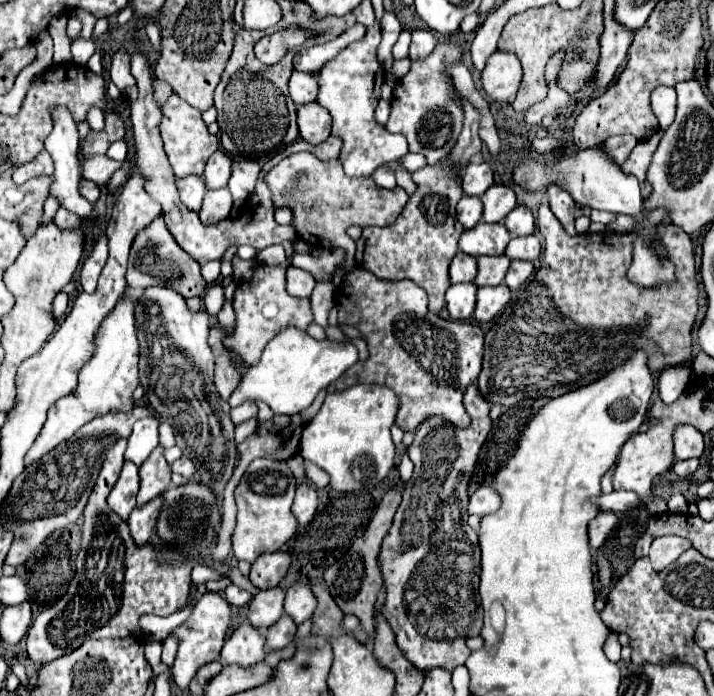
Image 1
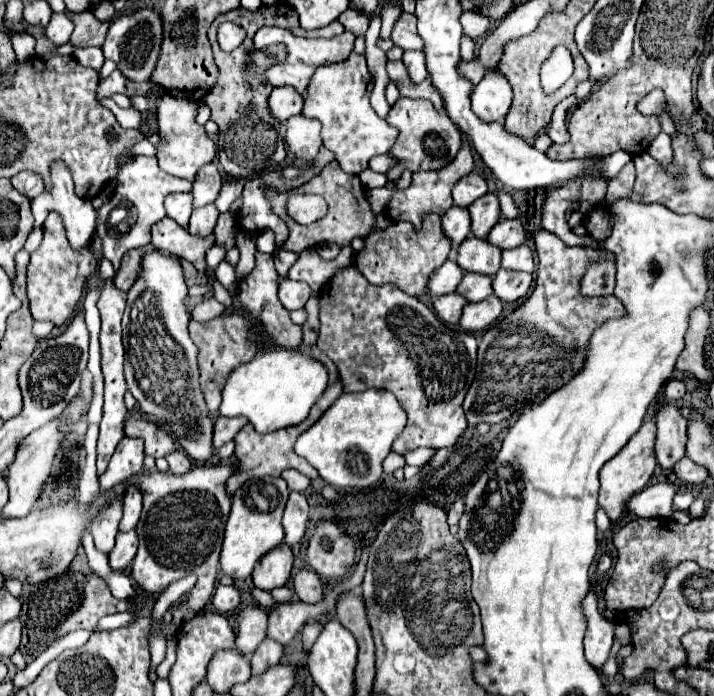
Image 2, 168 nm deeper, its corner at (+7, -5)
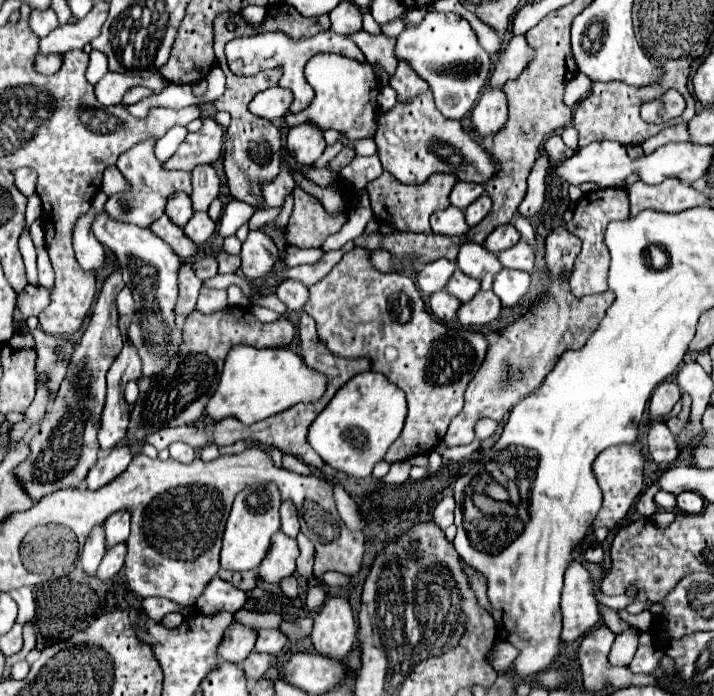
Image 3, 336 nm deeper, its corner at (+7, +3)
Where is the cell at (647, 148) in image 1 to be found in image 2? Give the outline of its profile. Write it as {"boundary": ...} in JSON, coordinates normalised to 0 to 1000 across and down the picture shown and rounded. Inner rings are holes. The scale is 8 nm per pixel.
{"boundary":[[[881,233],[870,241],[867,253],[859,256],[853,261],[853,273],[850,273],[850,290],[864,287],[870,282],[881,282],[887,276],[887,261],[889,261],[889,239]]]}

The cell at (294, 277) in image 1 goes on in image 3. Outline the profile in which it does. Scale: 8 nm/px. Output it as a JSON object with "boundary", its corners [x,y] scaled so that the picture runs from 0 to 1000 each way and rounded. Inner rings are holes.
{"boundary":[[[396,402],[388,411],[388,428],[402,440],[405,448],[422,448],[433,428],[433,420],[430,411],[416,402]]]}

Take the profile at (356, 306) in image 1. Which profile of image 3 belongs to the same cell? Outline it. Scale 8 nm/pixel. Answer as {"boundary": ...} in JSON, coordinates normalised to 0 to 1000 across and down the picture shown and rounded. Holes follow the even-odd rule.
{"boundary":[[[494,356],[444,408],[433,414],[427,448],[441,457],[444,477],[455,497],[472,511],[517,511],[522,532],[539,537],[559,555],[573,580],[573,595],[562,626],[539,652],[539,664],[564,664],[573,655],[601,652],[620,632],[632,601],[648,586],[648,566],[657,546],[671,532],[682,497],[668,474],[626,471],[609,463],[590,431],[581,405],[559,391],[531,391],[517,374],[517,359]],[[542,500],[556,503],[553,517],[542,517]]]}

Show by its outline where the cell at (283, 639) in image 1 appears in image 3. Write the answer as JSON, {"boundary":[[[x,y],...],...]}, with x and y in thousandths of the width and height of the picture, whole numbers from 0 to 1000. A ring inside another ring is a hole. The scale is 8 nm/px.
{"boundary":[[[352,937],[340,954],[340,966],[349,977],[363,977],[382,957],[382,945],[374,940]]]}

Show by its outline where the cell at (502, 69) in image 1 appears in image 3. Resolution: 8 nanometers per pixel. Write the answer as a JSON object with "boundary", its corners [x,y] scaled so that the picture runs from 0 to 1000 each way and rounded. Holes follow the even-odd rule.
{"boundary":[[[679,126],[660,161],[660,178],[674,198],[693,195],[710,172],[710,138],[704,129]]]}

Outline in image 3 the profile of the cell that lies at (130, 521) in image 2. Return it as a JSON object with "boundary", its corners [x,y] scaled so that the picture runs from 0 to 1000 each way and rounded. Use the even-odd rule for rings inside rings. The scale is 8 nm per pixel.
{"boundary":[[[161,736],[144,753],[147,759],[147,784],[155,787],[161,782],[172,782],[181,770],[181,736]]]}

